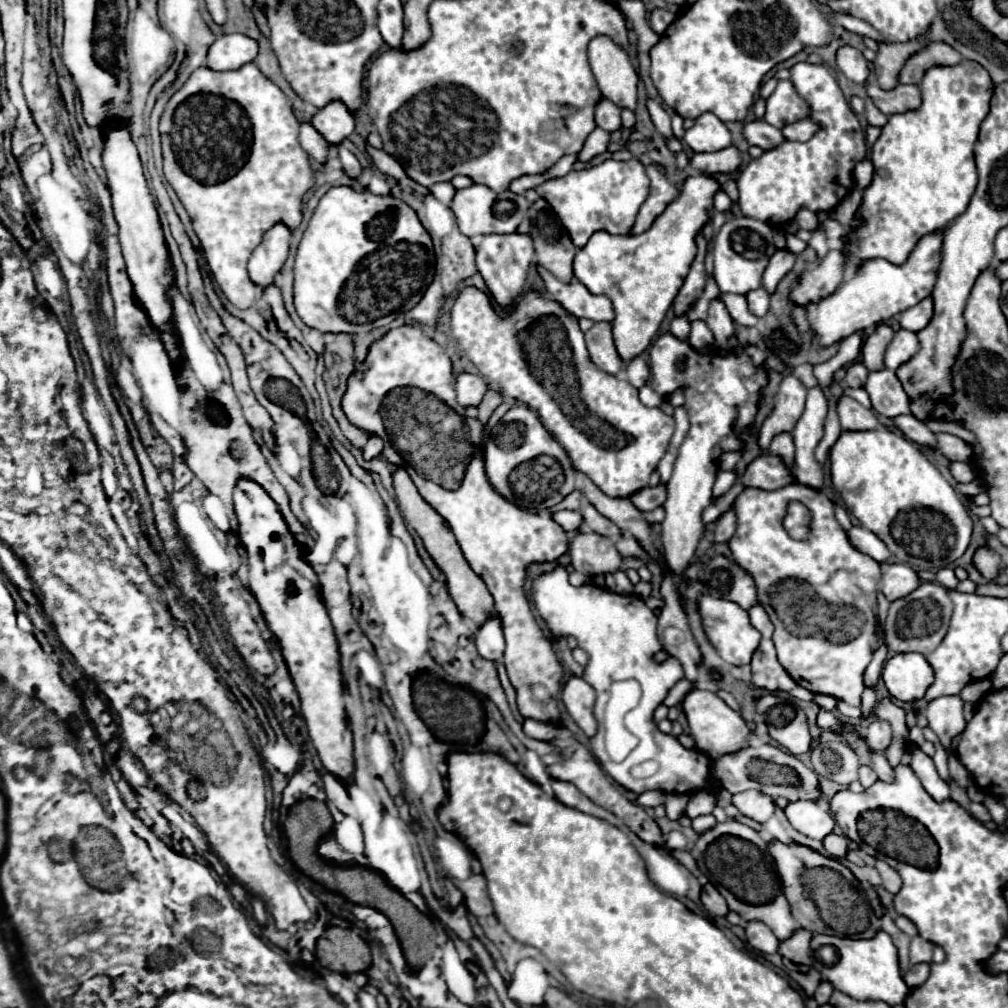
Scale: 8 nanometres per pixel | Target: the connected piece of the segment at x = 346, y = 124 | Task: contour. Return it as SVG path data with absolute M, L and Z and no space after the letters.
M333 100L327 106L323 106L311 120L311 124L331 142L337 144L345 140L353 128L355 128L355 118L345 106L343 100Z

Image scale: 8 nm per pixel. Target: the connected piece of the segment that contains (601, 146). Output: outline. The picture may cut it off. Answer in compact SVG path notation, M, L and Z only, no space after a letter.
M595 128L589 138L585 140L585 146L583 150L577 154L577 158L581 162L589 162L593 156L597 154L603 154L607 150L607 144L609 144L609 132L603 132L601 128Z

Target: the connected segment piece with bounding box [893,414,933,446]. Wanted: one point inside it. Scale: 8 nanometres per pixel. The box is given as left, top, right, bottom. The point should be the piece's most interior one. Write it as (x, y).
(914, 429)

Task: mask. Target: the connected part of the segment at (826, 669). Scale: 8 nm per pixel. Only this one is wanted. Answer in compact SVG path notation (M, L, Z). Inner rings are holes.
M793 482L785 488L767 492L759 488L745 488L737 500L735 500L735 514L737 514L737 532L729 540L729 548L733 554L733 560L753 574L753 580L757 584L757 596L759 602L765 606L773 626L773 642L777 648L777 658L781 666L789 672L789 676L803 688L815 692L815 694L829 694L837 700L843 700L851 706L861 706L861 694L865 690L863 684L863 674L873 658L873 652L879 646L877 638L877 608L875 608L875 594L879 588L879 578L881 578L881 566L875 562L871 556L859 552L847 538L847 532L841 528L841 524L835 520L833 514L833 502L815 488L803 486L799 482ZM789 502L801 502L807 506L811 512L811 524L809 524L809 534L805 540L793 540L787 530L783 528L783 518L787 514ZM837 570L847 570L851 574L851 580L855 586L861 588L865 596L869 596L869 606L871 612L865 612L861 608L853 606L837 606L825 602L819 592L813 588L813 584L825 584Z

